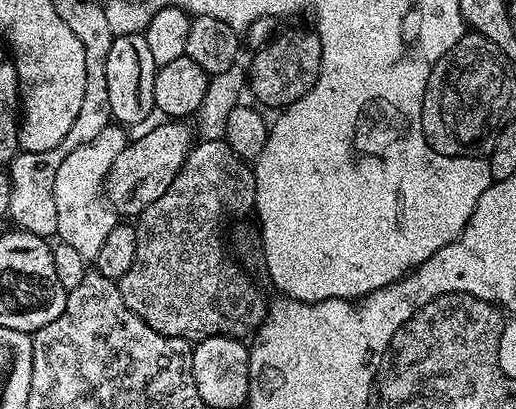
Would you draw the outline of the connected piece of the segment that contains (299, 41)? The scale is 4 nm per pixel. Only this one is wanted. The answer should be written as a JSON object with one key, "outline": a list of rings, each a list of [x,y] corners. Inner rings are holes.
{"outline":[[[307,29],[276,32],[266,42],[268,45],[257,50],[255,58],[249,62],[249,93],[256,97],[254,100],[260,106],[268,105],[274,111],[282,110],[301,99],[301,95],[305,95],[317,83],[321,71],[321,39],[318,33]]]}

